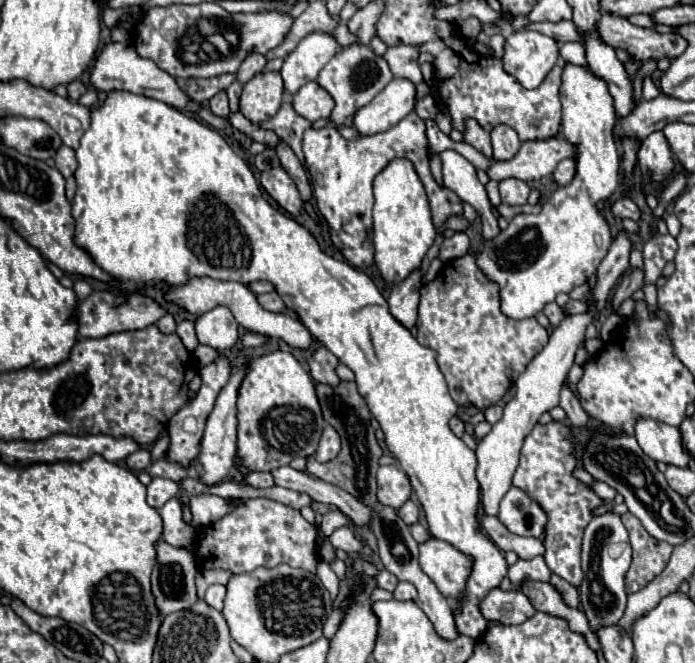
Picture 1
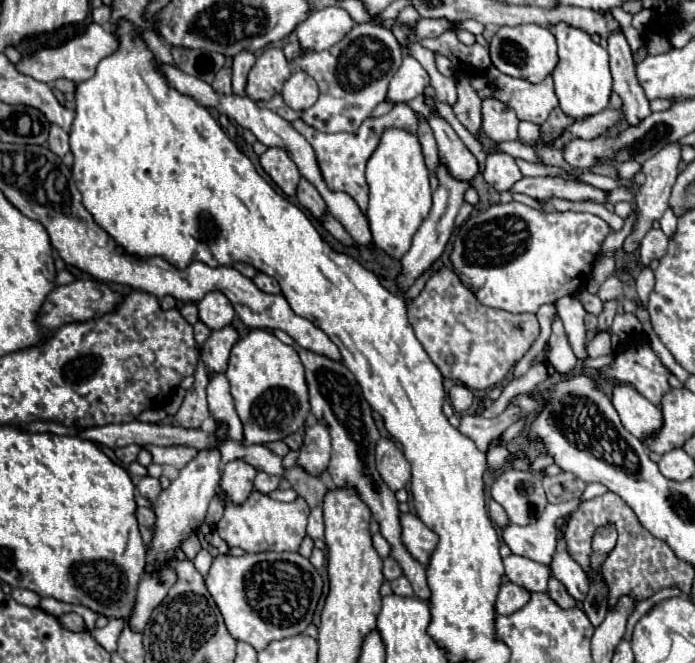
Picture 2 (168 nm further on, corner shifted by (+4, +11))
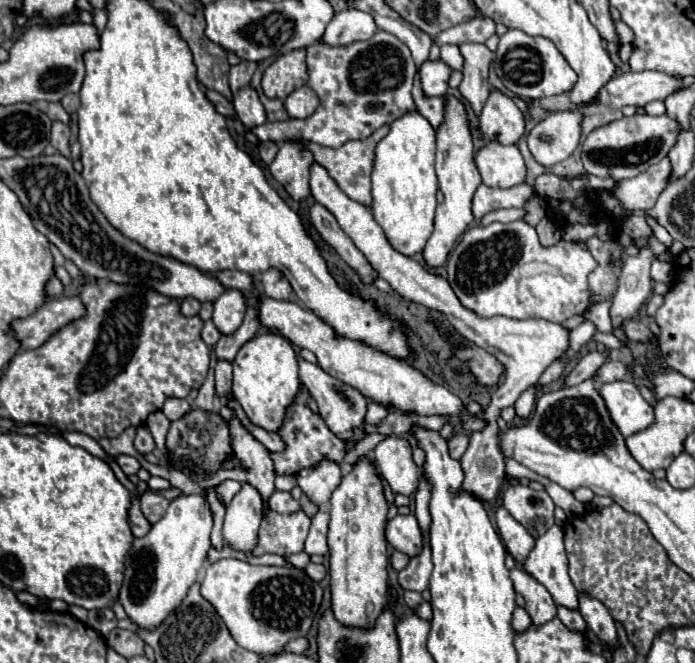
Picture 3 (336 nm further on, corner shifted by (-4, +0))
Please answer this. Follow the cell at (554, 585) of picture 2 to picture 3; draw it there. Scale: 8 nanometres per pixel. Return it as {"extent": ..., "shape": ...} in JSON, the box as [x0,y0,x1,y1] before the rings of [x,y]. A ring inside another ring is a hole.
{"extent":[558,608,586,632],"shape":[[[558,608],[558,618],[562,620],[562,624],[568,628],[568,630],[574,630],[574,632],[586,632],[586,622],[584,618],[580,616],[578,610],[568,610],[568,608]]]}

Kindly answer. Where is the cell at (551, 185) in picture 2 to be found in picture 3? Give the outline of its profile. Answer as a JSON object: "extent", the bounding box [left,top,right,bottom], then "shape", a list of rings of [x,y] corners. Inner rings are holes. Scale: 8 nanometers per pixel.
{"extent":[472,184,534,220],"shape":[[[480,184],[472,198],[472,214],[476,220],[480,220],[484,214],[500,208],[522,208],[526,200],[534,194],[534,188],[528,184],[516,184],[512,188],[488,188],[486,184]]]}

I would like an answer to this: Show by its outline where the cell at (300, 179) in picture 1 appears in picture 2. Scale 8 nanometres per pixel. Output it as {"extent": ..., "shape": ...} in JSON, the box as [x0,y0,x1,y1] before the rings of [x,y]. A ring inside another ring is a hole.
{"extent":[296,179,326,217],"shape":[[[300,179],[298,183],[298,193],[296,193],[300,205],[304,205],[314,217],[320,217],[324,211],[326,211],[326,205],[324,205],[324,199],[320,197],[320,193],[316,191],[316,187],[308,181],[308,179]]]}

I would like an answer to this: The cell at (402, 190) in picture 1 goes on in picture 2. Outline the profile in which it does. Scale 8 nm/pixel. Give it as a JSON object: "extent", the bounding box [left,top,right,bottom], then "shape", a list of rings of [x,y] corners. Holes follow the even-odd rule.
{"extent":[366,129,432,259],"shape":[[[402,129],[384,131],[378,149],[368,159],[366,181],[370,187],[370,205],[366,217],[372,231],[372,241],[388,257],[400,259],[410,249],[416,229],[432,209],[432,189],[418,137]]]}

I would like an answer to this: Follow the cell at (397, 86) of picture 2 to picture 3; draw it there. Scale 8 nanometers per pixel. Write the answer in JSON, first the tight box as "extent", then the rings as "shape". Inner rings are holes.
{"extent":[420,60,452,96],"shape":[[[428,60],[420,68],[422,88],[426,96],[444,96],[448,92],[448,78],[452,68],[442,60]]]}

